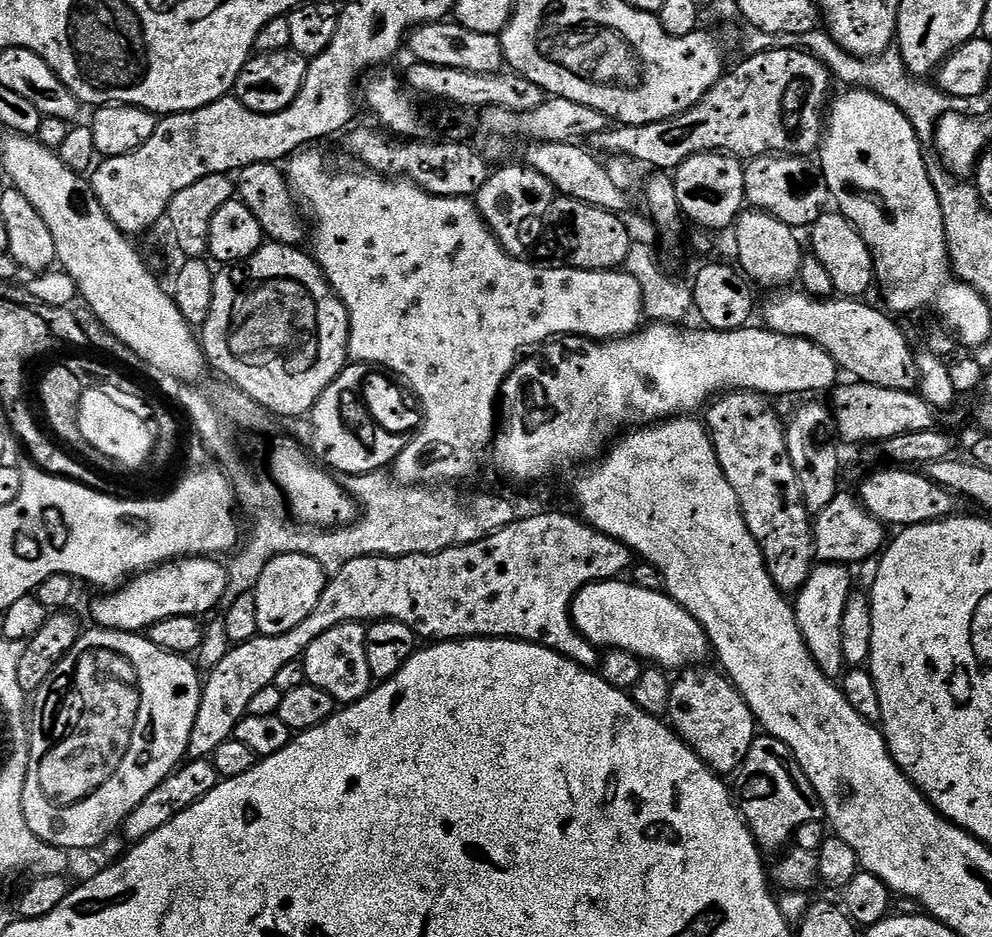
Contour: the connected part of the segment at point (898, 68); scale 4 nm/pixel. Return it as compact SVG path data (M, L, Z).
M747 25L742 34L742 53L745 57L756 56L758 53L768 52L770 49L798 49L807 51L818 58L827 68L829 73L846 83L849 87L860 87L865 91L876 92L880 97L886 98L892 105L898 106L906 118L910 119L914 130L920 135L921 141L928 142L933 139L936 123L948 112L973 111L973 101L946 95L945 92L929 81L915 77L905 64L897 45L892 45L883 54L874 57L856 57L850 55L827 31L816 29L806 34L766 34L752 25Z

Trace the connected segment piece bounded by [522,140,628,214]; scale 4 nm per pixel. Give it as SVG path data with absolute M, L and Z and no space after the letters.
M532 142L522 157L523 163L529 168L538 170L556 187L560 196L569 196L578 202L586 202L590 206L598 206L607 212L623 213L623 208L628 204L628 196L616 185L616 180L600 165L601 157L593 154L587 147L583 148L583 143L569 142Z

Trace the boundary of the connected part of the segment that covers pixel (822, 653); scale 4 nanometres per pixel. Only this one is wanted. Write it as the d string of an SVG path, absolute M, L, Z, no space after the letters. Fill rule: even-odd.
M817 563L808 575L808 580L794 596L796 625L814 658L814 662L829 678L843 677L846 671L842 654L842 616L852 597L852 576L843 564Z

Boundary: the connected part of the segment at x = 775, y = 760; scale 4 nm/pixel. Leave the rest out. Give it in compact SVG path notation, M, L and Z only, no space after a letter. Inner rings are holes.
M767 734L757 735L756 741L750 746L750 754L738 773L738 779L740 813L765 853L779 853L803 824L825 819L820 796L814 790L810 778L806 778L790 746L786 746L786 742L778 738ZM780 847L782 848L779 850Z

